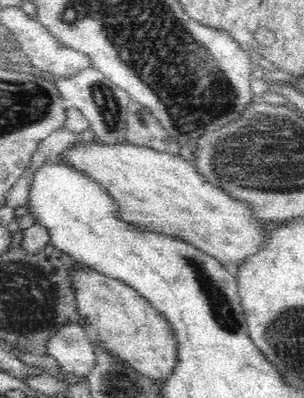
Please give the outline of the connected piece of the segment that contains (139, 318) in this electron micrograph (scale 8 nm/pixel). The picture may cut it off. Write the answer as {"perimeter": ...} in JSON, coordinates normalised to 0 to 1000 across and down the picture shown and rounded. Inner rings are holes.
{"perimeter":[[[257,661],[234,686],[234,709],[257,789],[283,804],[280,824],[293,829],[306,862],[391,897],[474,947],[539,957],[566,937],[582,915],[582,867],[566,824],[484,751],[395,701],[349,696],[270,661]]]}

